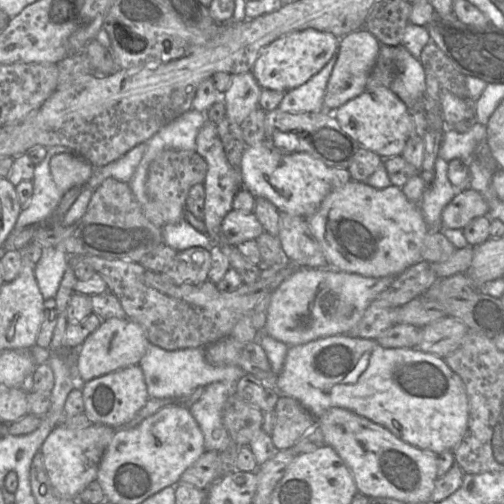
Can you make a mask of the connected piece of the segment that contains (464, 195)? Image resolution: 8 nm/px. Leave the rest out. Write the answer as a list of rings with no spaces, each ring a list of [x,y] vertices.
[[[465,189],[456,194],[442,211],[441,224],[445,229],[463,229],[477,217],[487,216],[489,206],[481,193]]]

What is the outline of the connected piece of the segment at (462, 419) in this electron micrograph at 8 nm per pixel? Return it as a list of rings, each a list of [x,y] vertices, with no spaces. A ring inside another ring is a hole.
[[[339,334],[320,337],[305,344],[289,346],[282,370],[278,373],[277,385],[281,395],[289,396],[299,401],[316,419],[324,411],[332,407],[340,407],[365,417],[377,423],[402,441],[417,448],[440,454],[446,450],[454,450],[463,439],[468,425],[469,405],[465,385],[458,374],[450,369],[444,358],[424,352],[417,347],[384,348],[375,339],[353,337],[348,334]],[[366,362],[366,368],[356,382],[348,383],[347,375],[360,363]]]

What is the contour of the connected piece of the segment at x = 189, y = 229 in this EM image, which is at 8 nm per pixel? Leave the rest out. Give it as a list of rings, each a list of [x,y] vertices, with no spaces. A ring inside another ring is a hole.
[[[185,218],[177,223],[166,224],[162,227],[164,244],[182,251],[191,247],[200,246],[211,248],[212,242],[207,234],[198,231]]]

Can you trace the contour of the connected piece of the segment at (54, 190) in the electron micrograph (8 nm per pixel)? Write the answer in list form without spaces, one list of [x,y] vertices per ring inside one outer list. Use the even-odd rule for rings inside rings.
[[[60,145],[46,148],[44,159],[35,165],[31,180],[33,184],[31,199],[25,207],[22,207],[9,238],[12,234],[20,234],[30,225],[42,225],[49,221],[63,196],[51,176],[50,160],[57,154],[71,152],[71,149]]]

